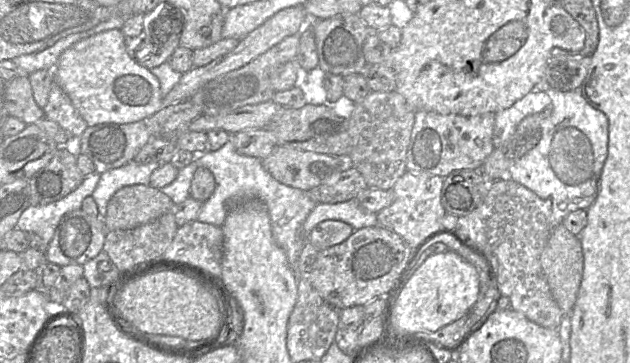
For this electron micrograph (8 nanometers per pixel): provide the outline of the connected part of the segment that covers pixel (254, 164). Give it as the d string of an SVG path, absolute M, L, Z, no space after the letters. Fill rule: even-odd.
M232 138L218 150L196 155L188 166L179 169L176 179L171 184L159 190L169 196L175 205L179 205L190 196L191 182L198 168L210 170L214 175L216 186L209 199L203 203L196 220L222 226L229 211L249 200L259 201L268 210L273 237L285 251L289 264L292 266L297 262L308 242L308 238L303 235L303 223L316 206L316 202L308 196L307 191L277 181L265 170L261 159L239 154Z

